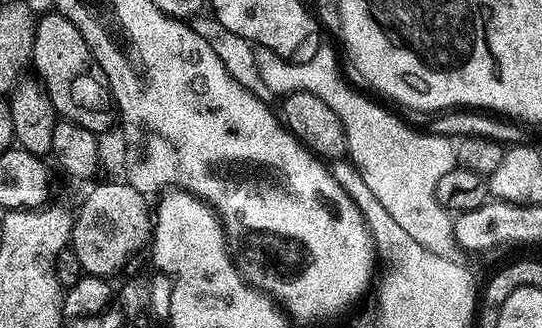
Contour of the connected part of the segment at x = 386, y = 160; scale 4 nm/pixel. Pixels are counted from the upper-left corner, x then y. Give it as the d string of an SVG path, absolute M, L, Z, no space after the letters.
M327 45L321 46L308 61L279 57L268 49L256 48L254 52L259 77L273 92L286 95L309 91L333 107L347 140L346 156L358 169L361 179L365 179L365 187L377 195L377 203L381 203L401 226L401 231L421 243L421 247L433 251L433 255L451 257L457 249L453 217L437 203L437 183L441 183L441 175L456 168L452 138L420 131L410 124L402 125L389 110L362 97L343 78L339 57Z

